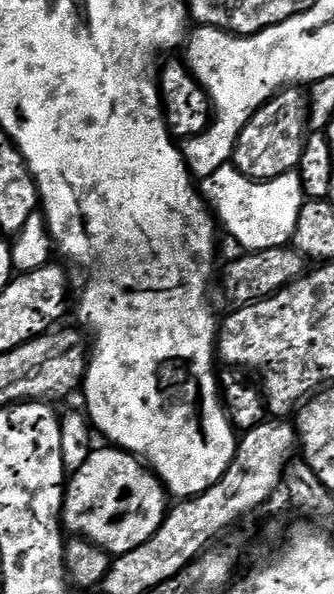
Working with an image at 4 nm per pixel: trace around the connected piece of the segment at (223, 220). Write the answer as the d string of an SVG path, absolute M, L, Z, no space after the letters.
M231 162L203 178L199 192L224 231L226 228L234 240L243 246L241 248L250 253L288 245L293 239L299 212L307 201L298 171L284 173L267 182L251 182Z

